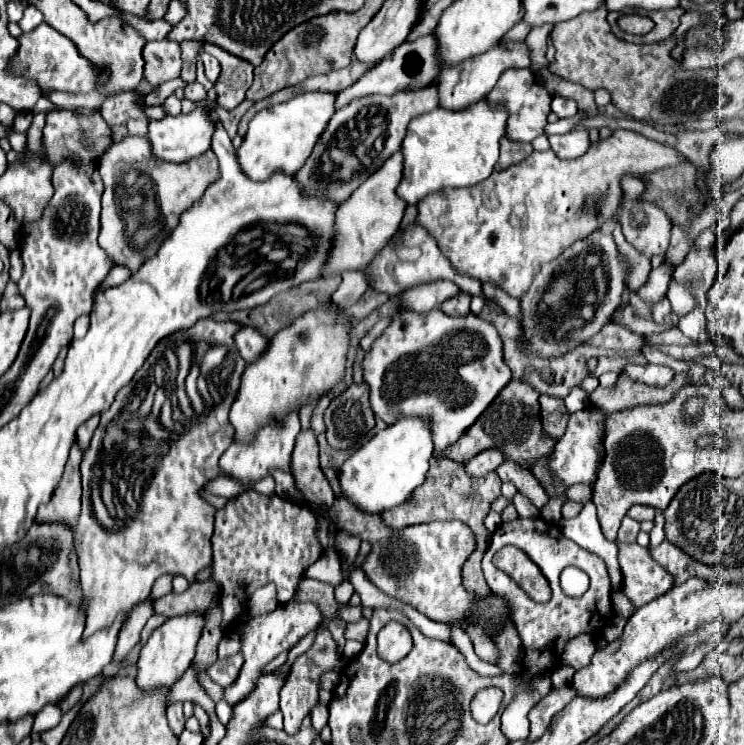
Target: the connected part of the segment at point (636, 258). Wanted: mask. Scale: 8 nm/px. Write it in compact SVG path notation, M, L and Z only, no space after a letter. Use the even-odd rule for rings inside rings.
M613 229L613 239L617 241L617 247L621 251L621 255L627 259L630 264L629 274L627 277L627 287L637 292L648 280L649 274L652 270L650 258L639 253L633 246L625 241L625 237L621 237L621 229Z

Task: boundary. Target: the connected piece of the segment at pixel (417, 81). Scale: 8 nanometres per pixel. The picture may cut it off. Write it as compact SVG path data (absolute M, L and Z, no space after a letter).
M425 35L425 37L419 37L411 43L403 43L401 47L397 47L393 51L393 55L385 57L381 63L377 63L373 69L369 69L369 73L365 73L365 77L361 77L361 81L357 81L349 89L337 93L337 109L341 105L345 105L345 101L351 101L353 97L361 97L361 95L371 95L371 93L393 95L403 89L427 87L437 79L439 67L441 67L441 57L439 57L437 41L433 35Z

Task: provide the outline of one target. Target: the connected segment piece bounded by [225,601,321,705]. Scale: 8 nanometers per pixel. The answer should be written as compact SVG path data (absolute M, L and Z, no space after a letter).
M295 601L279 605L273 613L253 617L245 625L245 635L243 635L243 643L241 643L241 653L245 657L243 669L239 673L239 679L233 683L233 687L225 689L225 701L229 705L237 705L241 699L245 699L245 695L251 693L255 681L261 677L261 667L267 665L269 661L273 661L281 651L289 651L291 647L295 647L305 635L309 635L313 629L317 629L319 623L321 623L321 611L317 605L295 603Z

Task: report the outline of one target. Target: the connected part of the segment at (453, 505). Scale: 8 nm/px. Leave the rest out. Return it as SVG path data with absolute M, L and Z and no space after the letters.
M433 457L433 465L429 467L425 485L421 485L421 489L417 489L417 493L413 493L409 503L399 505L397 509L389 509L389 511L381 513L381 517L383 517L383 523L391 529L403 529L409 525L431 523L431 521L453 521L453 519L459 519L465 525L469 525L477 537L477 551L473 553L473 557L469 557L469 561L465 561L463 581L471 593L475 593L477 597L487 597L491 593L491 589L483 579L481 557L489 545L489 533L483 527L483 519L489 513L491 503L499 497L499 493L501 493L501 479L495 473L489 473L489 477L481 477L481 481L473 481L471 477L465 477L463 465L451 463L447 457L441 457L441 459Z

